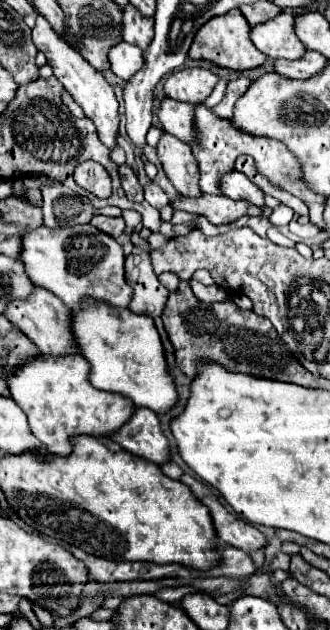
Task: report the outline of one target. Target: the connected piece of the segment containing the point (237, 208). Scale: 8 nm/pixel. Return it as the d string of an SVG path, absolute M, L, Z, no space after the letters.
M177 195L177 199L171 201L173 209L189 211L189 213L199 213L207 217L211 223L231 223L239 219L241 215L261 215L261 209L251 205L251 203L241 203L235 199L229 199L225 195L199 195L199 197L185 197Z

